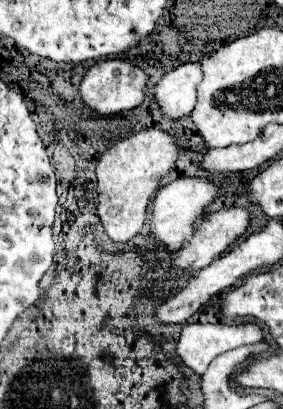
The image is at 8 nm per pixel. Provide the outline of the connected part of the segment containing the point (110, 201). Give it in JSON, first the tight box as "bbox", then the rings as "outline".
{"bbox":[97,128,179,242],"outline":[[[157,128],[137,132],[125,140],[119,140],[103,152],[97,164],[99,182],[99,208],[97,214],[105,226],[105,232],[115,242],[129,242],[141,232],[145,214],[159,190],[161,180],[175,168],[179,156],[177,140]]]}

